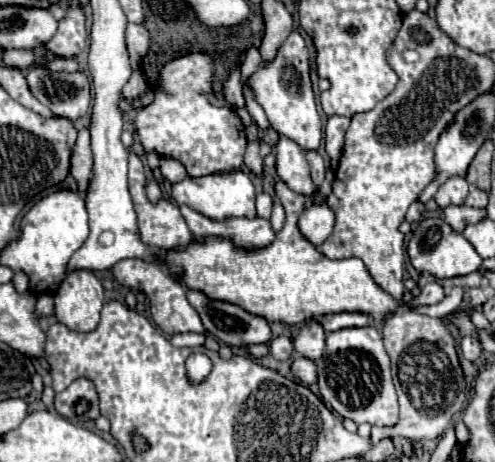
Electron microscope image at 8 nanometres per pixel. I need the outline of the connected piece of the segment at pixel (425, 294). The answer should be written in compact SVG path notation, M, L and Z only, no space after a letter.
M430 282L422 288L420 296L416 296L410 304L414 304L414 306L418 306L418 304L438 304L438 302L442 302L442 298L444 298L443 287L438 282Z

